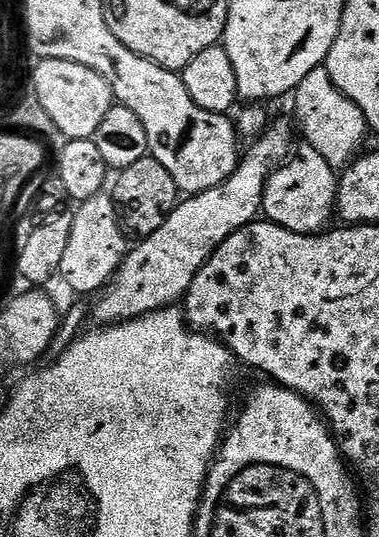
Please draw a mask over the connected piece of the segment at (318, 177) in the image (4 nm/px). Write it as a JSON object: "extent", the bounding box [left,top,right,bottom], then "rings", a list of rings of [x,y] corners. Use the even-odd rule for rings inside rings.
{"extent":[261,143,339,235],"rings":[[[308,143],[299,145],[296,146],[297,154],[295,149],[292,156],[278,165],[267,179],[261,207],[264,216],[279,227],[296,233],[317,235],[328,230],[331,225],[329,220],[334,220],[339,177],[334,166],[329,165],[327,159],[323,159],[319,151],[315,151],[315,147],[311,147]]]}

